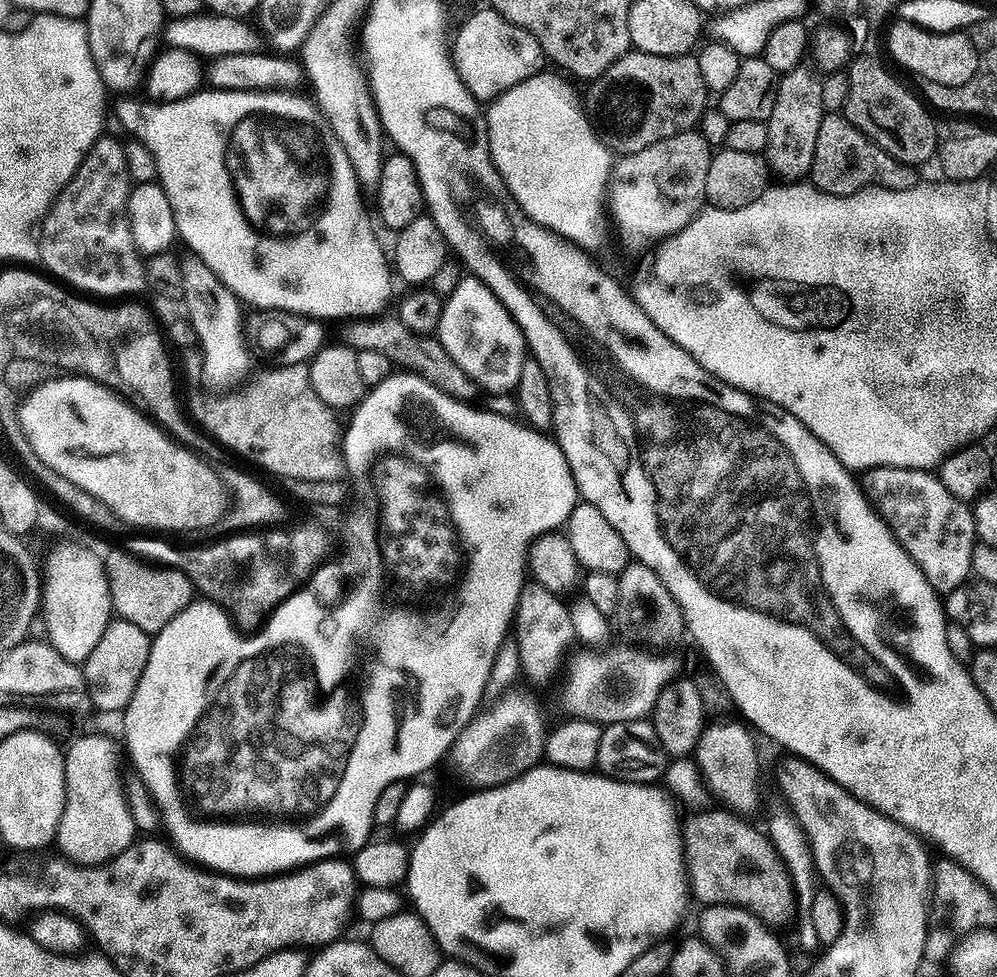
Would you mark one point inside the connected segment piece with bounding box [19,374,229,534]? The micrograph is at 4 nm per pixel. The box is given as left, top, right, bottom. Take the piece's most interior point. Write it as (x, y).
(85, 430)

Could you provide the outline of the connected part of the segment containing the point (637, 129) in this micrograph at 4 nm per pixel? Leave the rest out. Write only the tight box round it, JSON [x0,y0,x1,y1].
[586,50,710,154]

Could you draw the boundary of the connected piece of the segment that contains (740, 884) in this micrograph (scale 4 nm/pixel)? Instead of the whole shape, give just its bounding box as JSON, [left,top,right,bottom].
[679,806,794,926]

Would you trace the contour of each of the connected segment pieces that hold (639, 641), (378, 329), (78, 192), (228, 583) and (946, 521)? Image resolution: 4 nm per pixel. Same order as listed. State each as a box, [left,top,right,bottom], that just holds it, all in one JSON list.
[[614,562,685,650],[347,316,481,401],[38,135,150,298],[126,524,328,630],[862,468,977,594]]

